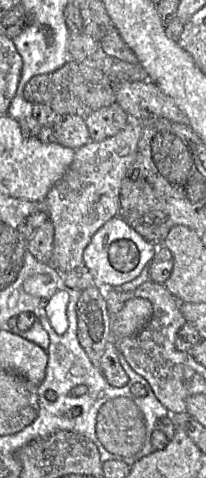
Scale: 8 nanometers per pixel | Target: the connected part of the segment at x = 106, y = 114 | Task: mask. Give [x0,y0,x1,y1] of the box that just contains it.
[85,103,129,142]

